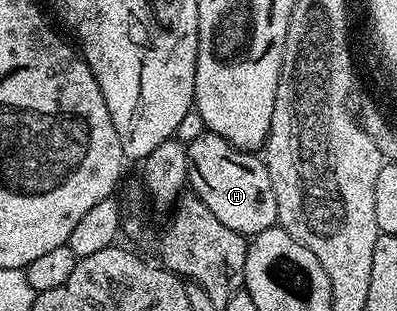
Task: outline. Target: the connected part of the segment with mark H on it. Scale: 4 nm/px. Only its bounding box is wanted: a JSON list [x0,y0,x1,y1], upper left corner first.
[185,130,278,237]

